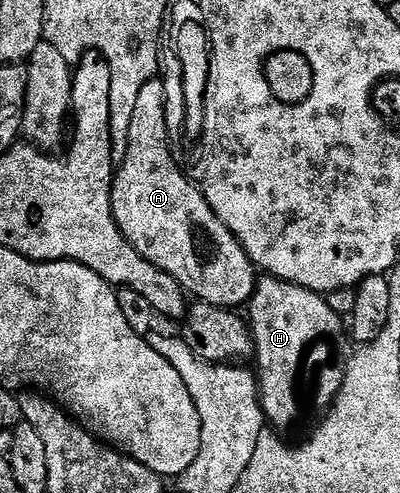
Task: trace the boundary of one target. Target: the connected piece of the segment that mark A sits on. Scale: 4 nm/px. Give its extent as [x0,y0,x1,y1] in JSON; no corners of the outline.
[112,77,259,308]

